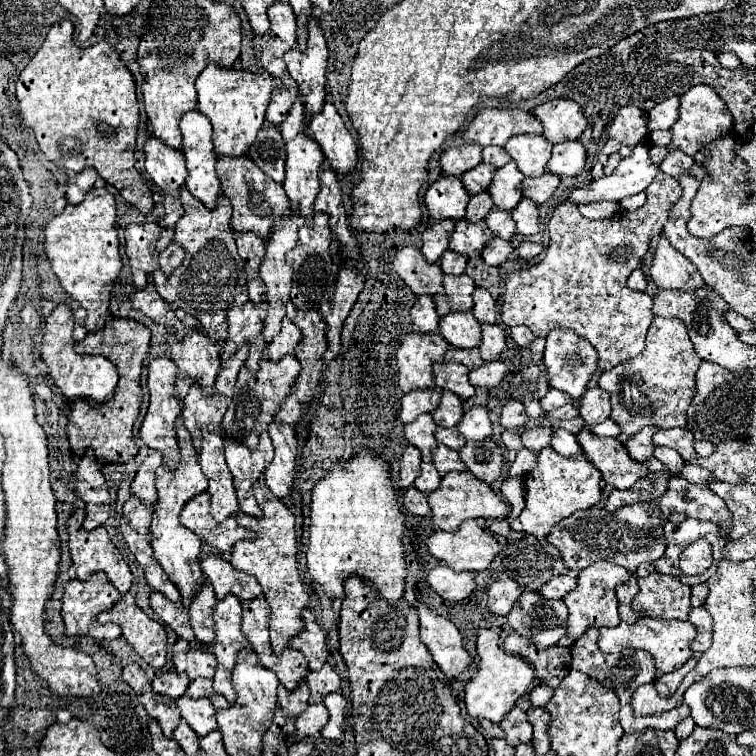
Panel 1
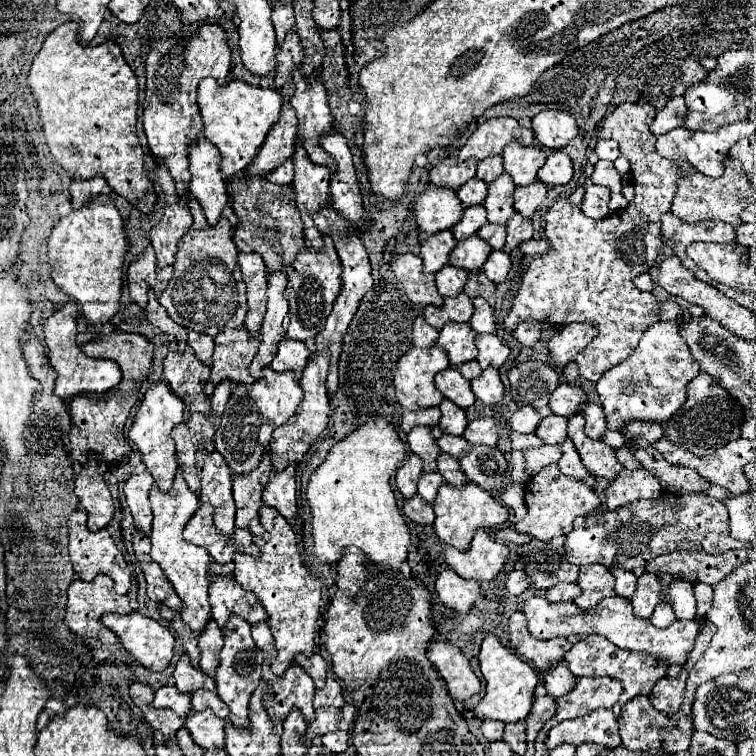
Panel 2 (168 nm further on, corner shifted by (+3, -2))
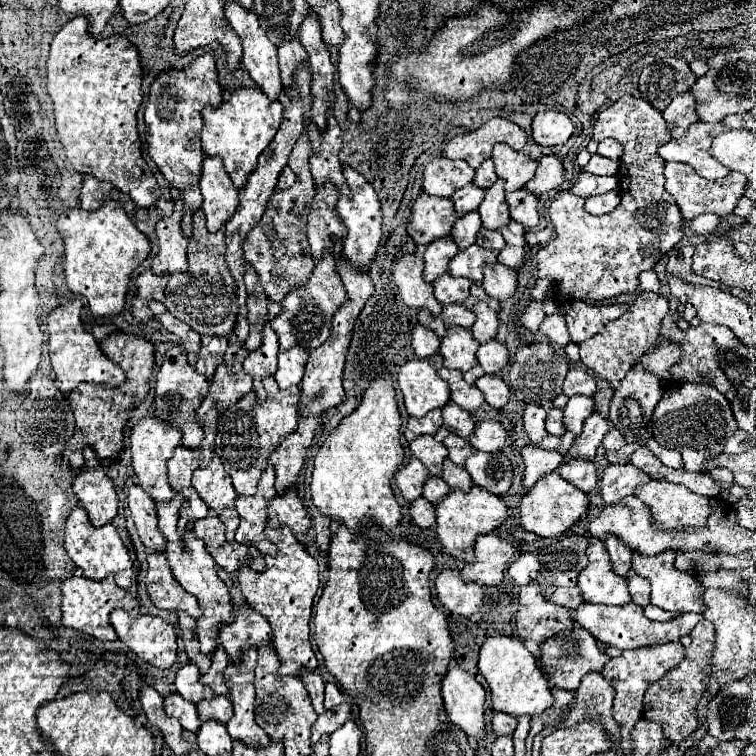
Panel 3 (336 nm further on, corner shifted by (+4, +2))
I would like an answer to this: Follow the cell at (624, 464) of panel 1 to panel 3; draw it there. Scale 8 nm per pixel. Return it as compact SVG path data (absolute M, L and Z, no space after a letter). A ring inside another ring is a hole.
M582 395L570 397L566 407L564 407L564 425L566 425L566 429L572 431L574 435L580 435L582 433L582 423L592 411L594 411L592 397L582 397Z

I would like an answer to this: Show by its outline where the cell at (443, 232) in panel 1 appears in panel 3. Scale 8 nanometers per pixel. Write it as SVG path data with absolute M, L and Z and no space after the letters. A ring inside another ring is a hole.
M440 237L426 245L424 249L424 279L434 283L440 275L448 271L448 261L458 253L452 237Z

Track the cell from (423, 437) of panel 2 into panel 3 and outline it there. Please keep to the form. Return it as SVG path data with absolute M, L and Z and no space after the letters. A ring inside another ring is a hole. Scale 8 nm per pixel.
M422 435L416 437L410 443L410 451L414 457L418 457L430 471L430 475L440 475L442 473L442 461L446 459L448 451L442 443L438 443L432 435Z

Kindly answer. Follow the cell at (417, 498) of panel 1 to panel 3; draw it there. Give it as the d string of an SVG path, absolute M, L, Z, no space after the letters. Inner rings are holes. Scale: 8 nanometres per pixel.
M418 497L410 503L410 515L412 515L414 523L420 527L432 527L436 523L434 505L430 501L426 501L424 497Z

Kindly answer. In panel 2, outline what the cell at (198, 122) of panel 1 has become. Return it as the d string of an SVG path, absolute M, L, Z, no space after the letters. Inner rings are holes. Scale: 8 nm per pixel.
M197 137L189 147L191 195L205 211L209 225L217 225L223 209L229 203L227 185L221 175L221 157L205 137Z

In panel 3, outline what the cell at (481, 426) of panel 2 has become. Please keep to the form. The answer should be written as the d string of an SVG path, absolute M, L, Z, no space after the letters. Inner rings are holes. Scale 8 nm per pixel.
M480 421L476 423L474 435L468 437L470 445L480 451L498 451L506 439L506 429L498 421Z

